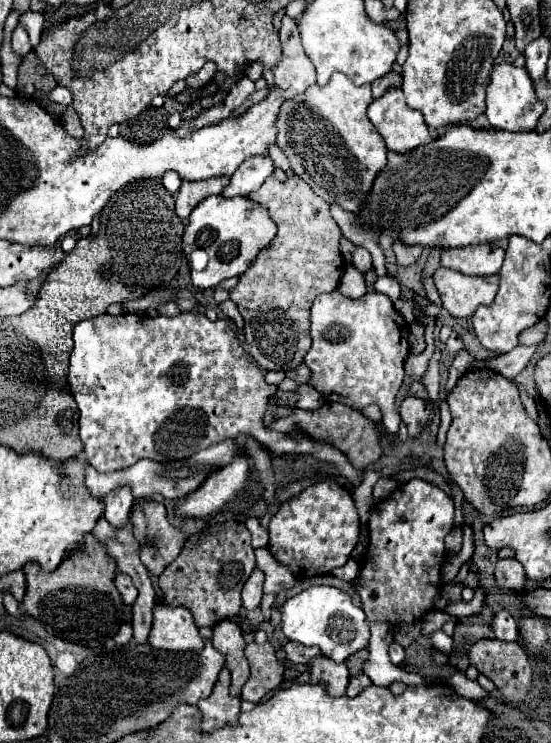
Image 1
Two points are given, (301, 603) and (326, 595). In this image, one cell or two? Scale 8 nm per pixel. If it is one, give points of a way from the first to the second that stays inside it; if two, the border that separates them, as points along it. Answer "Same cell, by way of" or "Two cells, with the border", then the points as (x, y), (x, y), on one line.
Same cell, by way of (314, 604)

